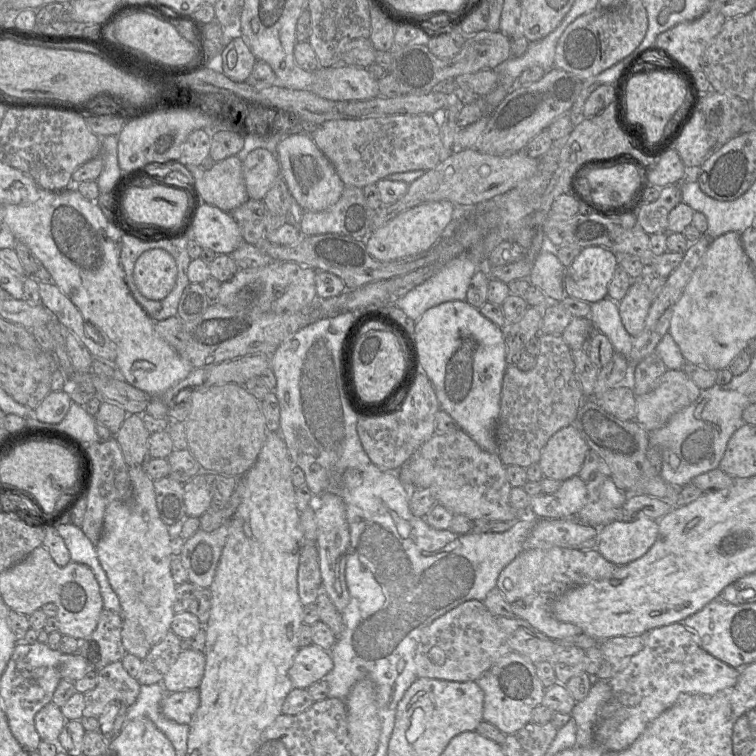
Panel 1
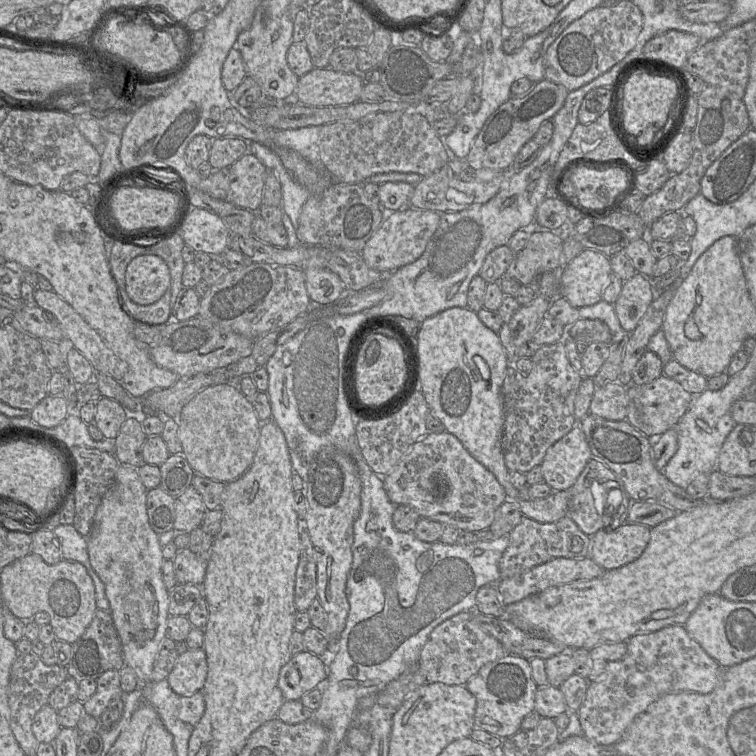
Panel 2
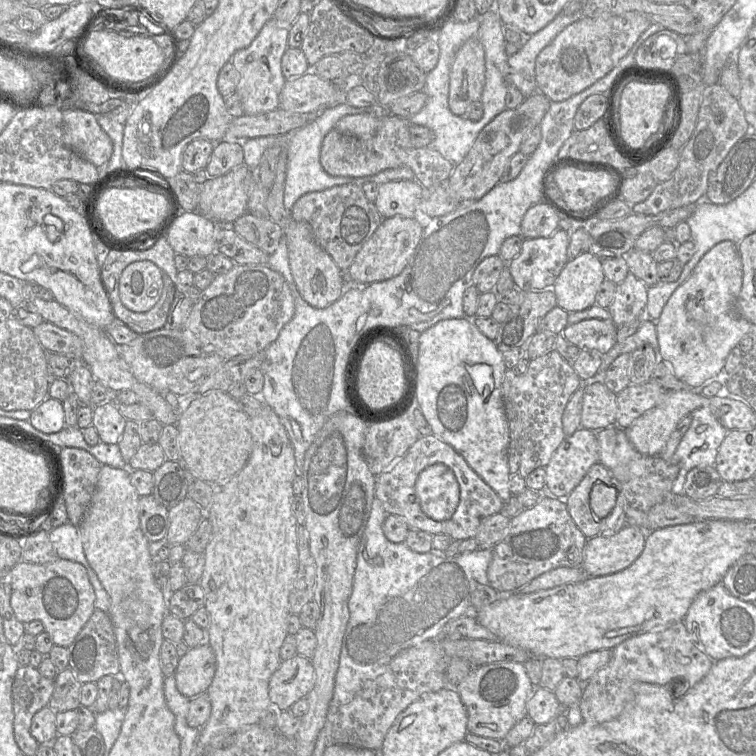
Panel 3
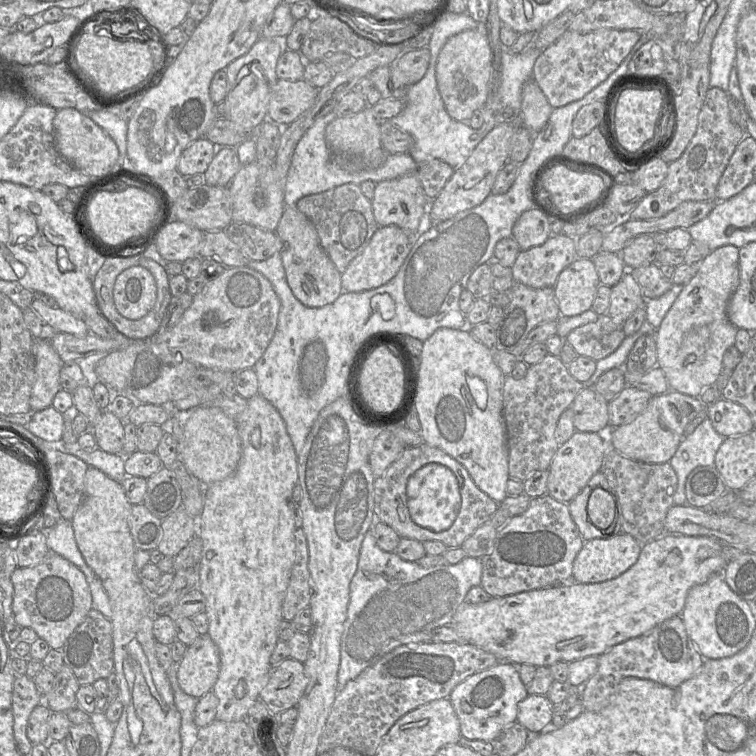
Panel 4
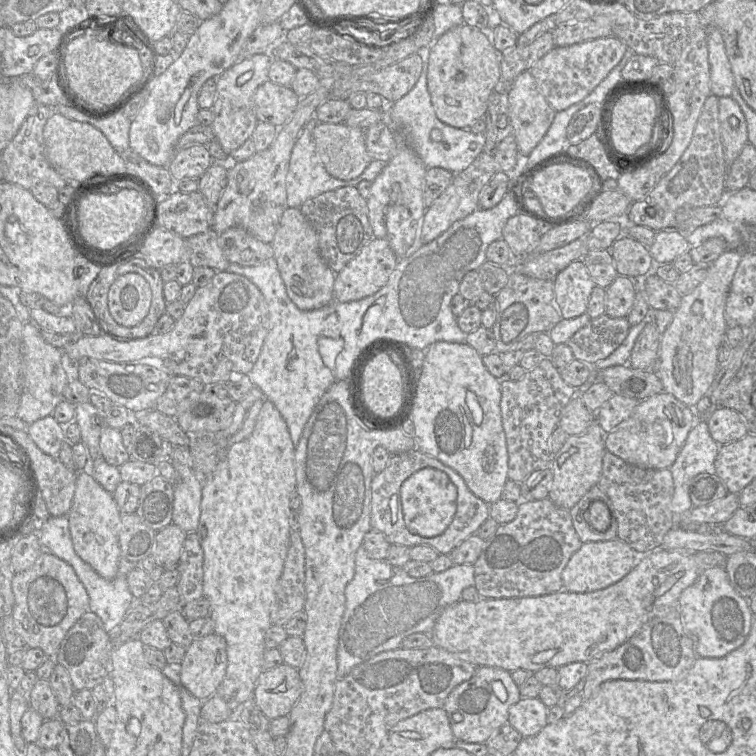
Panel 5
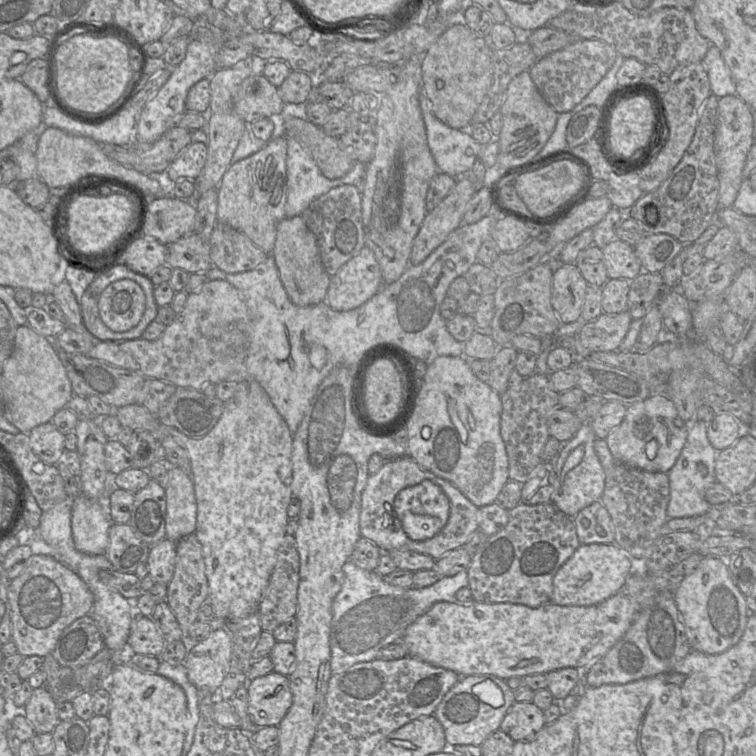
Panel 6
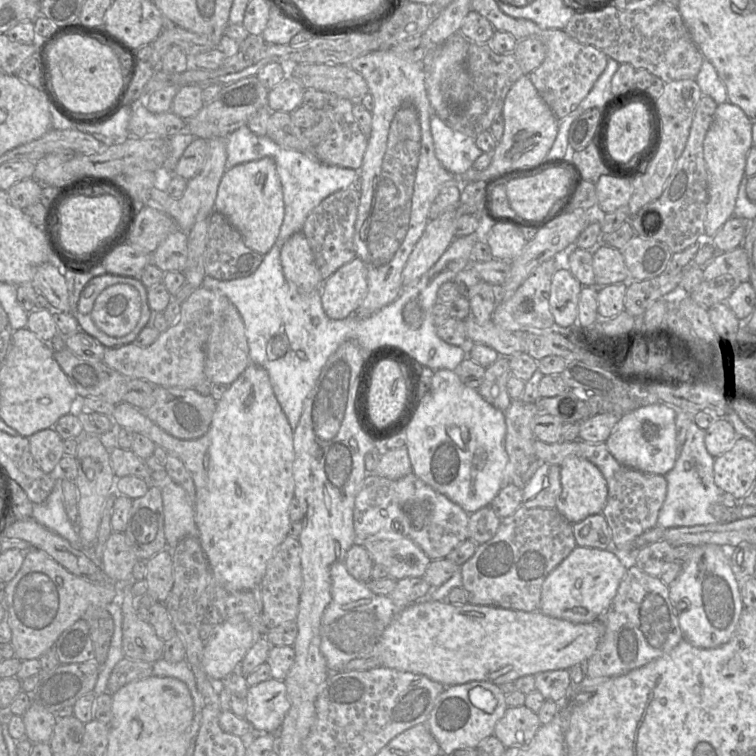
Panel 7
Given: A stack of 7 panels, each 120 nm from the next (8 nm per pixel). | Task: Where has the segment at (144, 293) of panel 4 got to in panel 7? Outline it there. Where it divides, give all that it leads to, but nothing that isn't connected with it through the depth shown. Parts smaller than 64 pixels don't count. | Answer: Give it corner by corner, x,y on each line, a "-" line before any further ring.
114,284
96,298
91,319
96,327
111,337
129,334
141,315
139,292
129,284

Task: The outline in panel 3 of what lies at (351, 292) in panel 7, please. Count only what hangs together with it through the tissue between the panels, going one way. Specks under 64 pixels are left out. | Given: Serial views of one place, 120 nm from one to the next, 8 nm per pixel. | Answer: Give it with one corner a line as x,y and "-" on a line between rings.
400,215
383,219
373,235
357,253
345,273
347,279
356,285
367,285
398,276
409,263
420,242
423,228
415,218

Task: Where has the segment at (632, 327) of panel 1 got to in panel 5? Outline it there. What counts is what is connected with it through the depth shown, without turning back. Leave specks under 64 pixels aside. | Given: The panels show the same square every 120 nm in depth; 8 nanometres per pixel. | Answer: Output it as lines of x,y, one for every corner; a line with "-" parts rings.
618,275
606,288
606,311
610,317
627,317
637,293
637,281

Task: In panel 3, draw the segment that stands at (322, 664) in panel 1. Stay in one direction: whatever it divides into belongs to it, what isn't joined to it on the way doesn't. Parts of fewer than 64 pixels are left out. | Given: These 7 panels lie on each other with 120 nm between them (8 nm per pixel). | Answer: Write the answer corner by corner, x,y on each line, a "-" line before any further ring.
295,655
281,662
269,681
269,698
277,711
288,710
295,702
305,698
315,683
315,670
311,660

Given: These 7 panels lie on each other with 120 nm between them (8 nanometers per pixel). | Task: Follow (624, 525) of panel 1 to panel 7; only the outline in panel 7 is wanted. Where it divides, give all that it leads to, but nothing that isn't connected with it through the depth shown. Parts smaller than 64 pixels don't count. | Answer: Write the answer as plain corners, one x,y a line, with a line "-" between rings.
576,546
544,580
539,610
548,616
574,623
600,620
617,593
628,561
630,559
627,560
613,548

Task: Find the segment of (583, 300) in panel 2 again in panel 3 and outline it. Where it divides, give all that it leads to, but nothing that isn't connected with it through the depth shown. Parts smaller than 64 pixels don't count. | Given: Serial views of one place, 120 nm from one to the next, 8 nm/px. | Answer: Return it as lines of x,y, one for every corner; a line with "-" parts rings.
591,251
570,259
552,288
558,306
567,312
590,308
605,279
602,259

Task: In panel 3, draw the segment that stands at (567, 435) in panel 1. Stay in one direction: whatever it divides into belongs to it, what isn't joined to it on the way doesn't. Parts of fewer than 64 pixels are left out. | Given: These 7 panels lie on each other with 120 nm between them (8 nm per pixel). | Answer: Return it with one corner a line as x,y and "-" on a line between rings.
579,428
566,436
545,467
547,494
565,499
599,461
596,432

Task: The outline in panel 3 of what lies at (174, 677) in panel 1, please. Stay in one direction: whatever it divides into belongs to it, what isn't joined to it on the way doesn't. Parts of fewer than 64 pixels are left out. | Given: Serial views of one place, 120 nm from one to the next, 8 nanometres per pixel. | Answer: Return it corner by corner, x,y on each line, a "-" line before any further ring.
204,642
179,658
174,676
179,692
187,698
206,693
216,670
215,654

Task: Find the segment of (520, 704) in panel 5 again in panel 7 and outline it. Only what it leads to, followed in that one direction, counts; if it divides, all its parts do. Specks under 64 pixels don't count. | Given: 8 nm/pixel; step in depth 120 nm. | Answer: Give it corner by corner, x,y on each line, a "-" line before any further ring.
526,705
508,707
494,728
494,734
506,748
527,746
541,727
538,713

